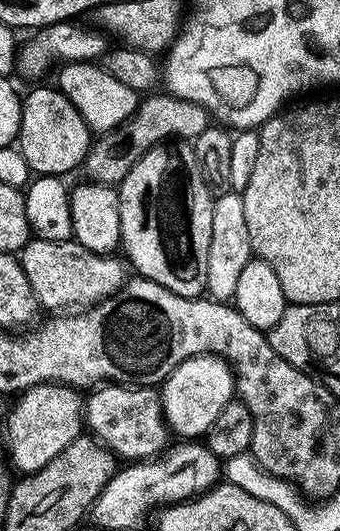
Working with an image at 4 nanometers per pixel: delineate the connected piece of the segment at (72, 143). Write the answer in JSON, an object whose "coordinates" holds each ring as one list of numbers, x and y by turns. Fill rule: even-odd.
{"coordinates":[[56,87,34,89,22,97,20,131,16,147,28,159,31,174,56,177,67,175,86,160,92,144,92,134,84,123,80,111]]}

